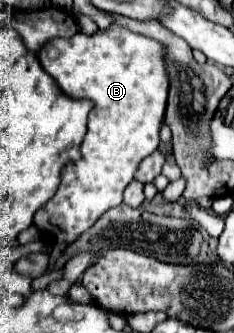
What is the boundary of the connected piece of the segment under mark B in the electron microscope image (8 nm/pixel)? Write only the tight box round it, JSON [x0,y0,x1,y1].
[35,23,169,243]

